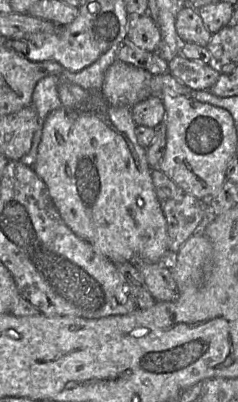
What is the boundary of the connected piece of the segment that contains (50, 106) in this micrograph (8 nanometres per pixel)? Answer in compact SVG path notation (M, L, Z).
M51 75L39 80L33 90L31 104L37 112L38 125L33 136L32 147L21 160L32 169L34 169L36 162L44 121L50 112L62 107L57 91L58 83L59 77Z

